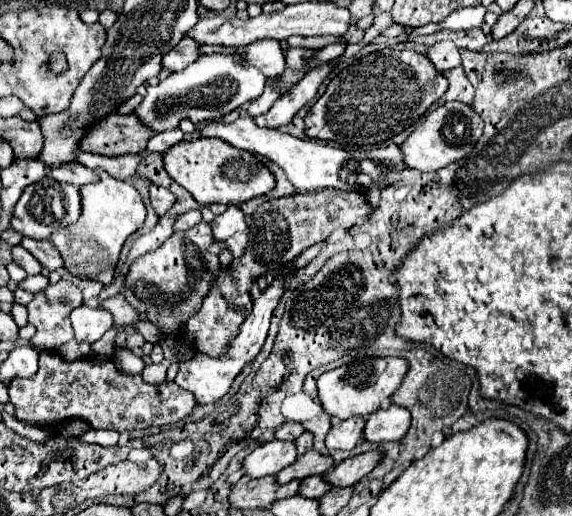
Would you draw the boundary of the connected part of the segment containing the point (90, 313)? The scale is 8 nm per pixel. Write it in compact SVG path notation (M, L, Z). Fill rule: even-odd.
M78 306L76 310L72 310L70 320L72 320L76 340L90 342L90 344L100 340L104 336L104 332L110 330L114 324L112 314L108 310L104 310L104 308L92 310L88 306Z

